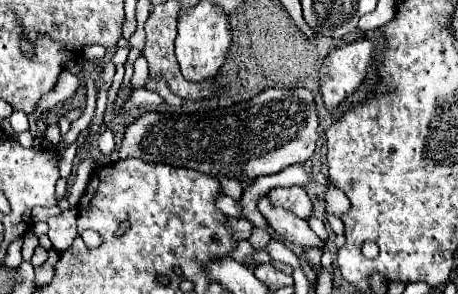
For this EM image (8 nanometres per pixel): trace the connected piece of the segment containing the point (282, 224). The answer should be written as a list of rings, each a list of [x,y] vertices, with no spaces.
[[[268,196],[260,198],[258,202],[258,210],[262,212],[262,216],[270,222],[270,226],[288,242],[300,246],[302,250],[308,248],[318,248],[324,250],[326,242],[320,240],[308,226],[306,220],[300,220],[298,216],[294,216],[292,212],[284,210],[284,208],[274,208],[268,200]]]

